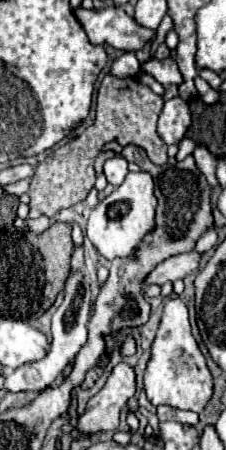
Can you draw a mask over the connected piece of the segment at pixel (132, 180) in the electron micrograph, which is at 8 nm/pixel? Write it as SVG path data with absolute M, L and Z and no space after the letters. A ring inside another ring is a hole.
M129 172L125 182L93 208L87 224L87 236L107 260L127 258L141 244L143 236L155 228L155 206L157 198L153 194L151 176L147 172Z

